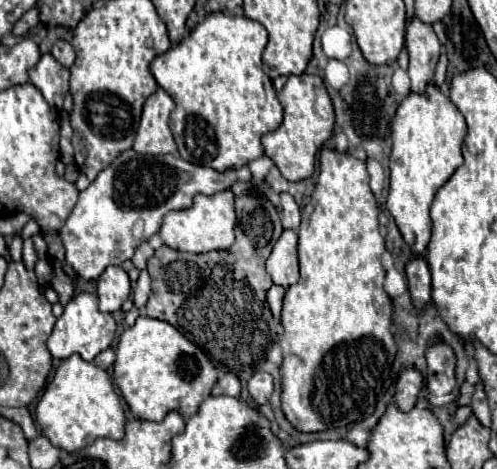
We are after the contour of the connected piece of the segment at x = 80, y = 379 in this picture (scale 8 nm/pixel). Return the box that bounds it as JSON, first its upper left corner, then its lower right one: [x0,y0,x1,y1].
[36,354,126,452]

